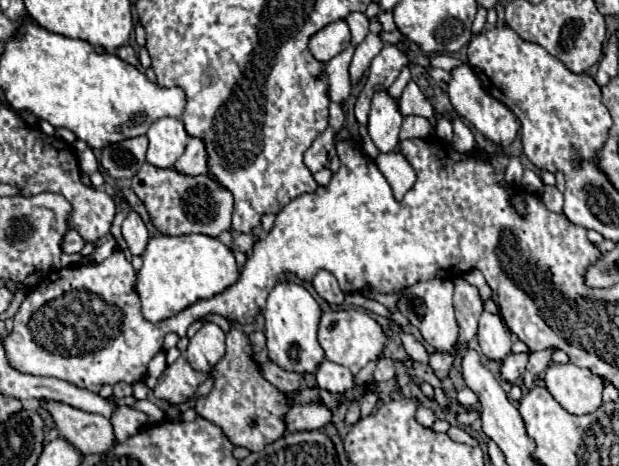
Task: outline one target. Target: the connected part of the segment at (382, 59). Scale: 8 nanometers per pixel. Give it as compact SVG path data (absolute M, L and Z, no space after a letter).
M385 45L379 55L373 57L371 67L369 67L369 77L357 97L355 103L355 119L359 125L367 125L367 113L371 107L371 99L377 91L385 91L391 87L391 83L399 77L401 69L409 65L407 55L395 47L395 45Z

